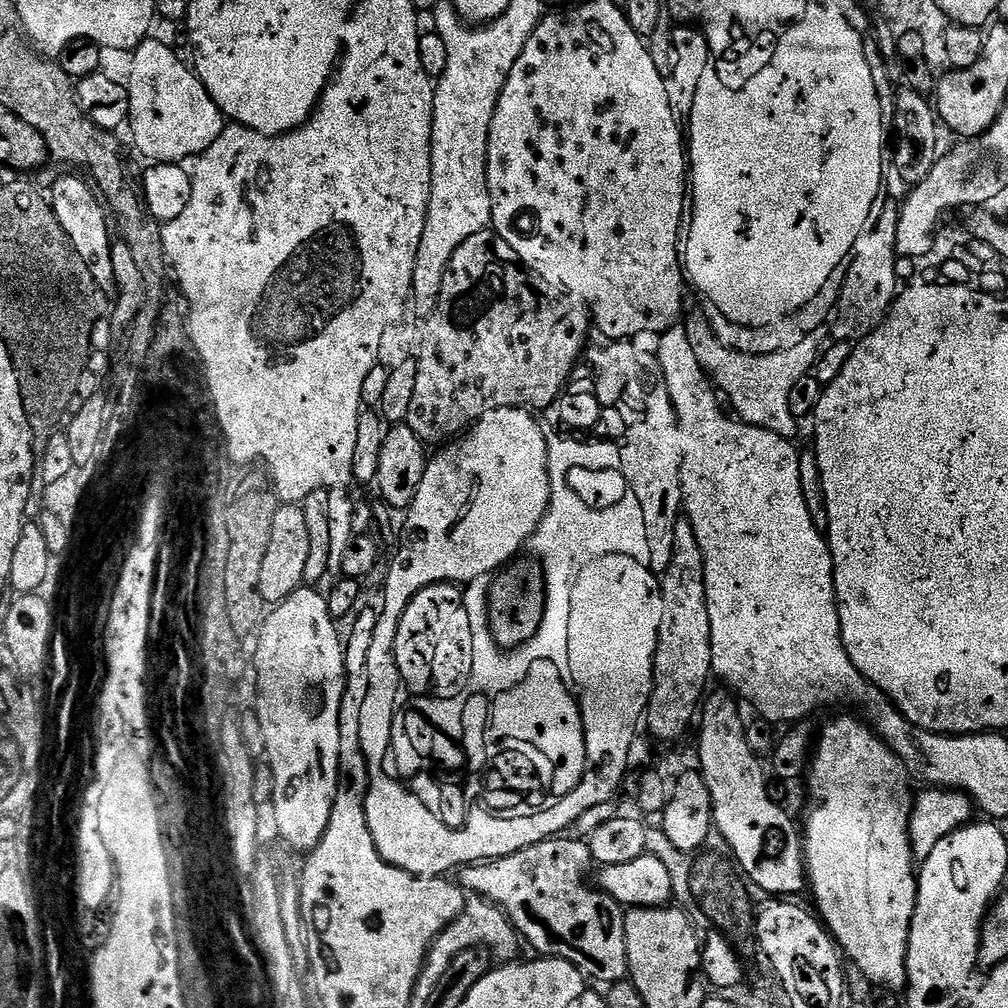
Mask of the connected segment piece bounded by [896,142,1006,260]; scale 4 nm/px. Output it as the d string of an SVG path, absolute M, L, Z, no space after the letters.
M964 142L961 148L956 148L952 156L941 155L926 180L915 185L912 192L899 205L896 254L897 257L908 260L920 260L932 252L936 244L936 227L944 216L947 208L964 208L969 206L984 206L987 199L1006 185L1006 180L998 173L976 173L976 156L972 153L971 143Z

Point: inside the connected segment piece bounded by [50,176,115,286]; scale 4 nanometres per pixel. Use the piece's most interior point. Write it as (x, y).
(81, 213)

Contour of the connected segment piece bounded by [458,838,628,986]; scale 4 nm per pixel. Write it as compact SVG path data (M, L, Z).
M553 838L543 840L526 850L518 850L497 860L486 860L479 864L469 864L458 872L461 888L477 897L490 900L503 908L512 925L521 937L533 948L533 953L544 958L555 958L570 962L584 973L585 977L601 980L604 986L617 984L628 976L628 955L626 954L626 934L624 933L624 913L613 896L607 896L599 887L587 884L584 879L594 868L594 861L587 843L580 838Z

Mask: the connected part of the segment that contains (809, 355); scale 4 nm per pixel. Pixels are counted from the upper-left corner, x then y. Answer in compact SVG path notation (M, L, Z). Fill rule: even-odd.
M690 312L687 313L688 321L683 325L690 338L690 346L694 350L694 355L698 357L701 370L719 389L723 399L725 401L728 399L732 403L731 411L746 424L765 428L782 438L795 441L798 422L794 414L790 414L790 390L794 390L794 382L798 382L798 378L813 371L812 363L815 362L816 351L820 348L821 333L812 332L789 349L752 355L737 352L722 343L704 312Z

